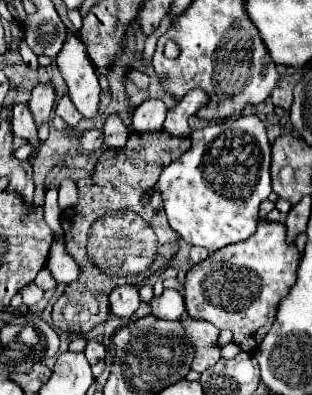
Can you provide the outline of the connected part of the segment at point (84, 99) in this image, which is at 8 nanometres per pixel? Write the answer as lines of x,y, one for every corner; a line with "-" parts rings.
67,29
67,37
63,43
63,49
57,55
57,67
69,87
69,97
77,111
91,119
97,115
99,107
99,79
95,73
95,67
89,63
87,49
81,41
81,37

